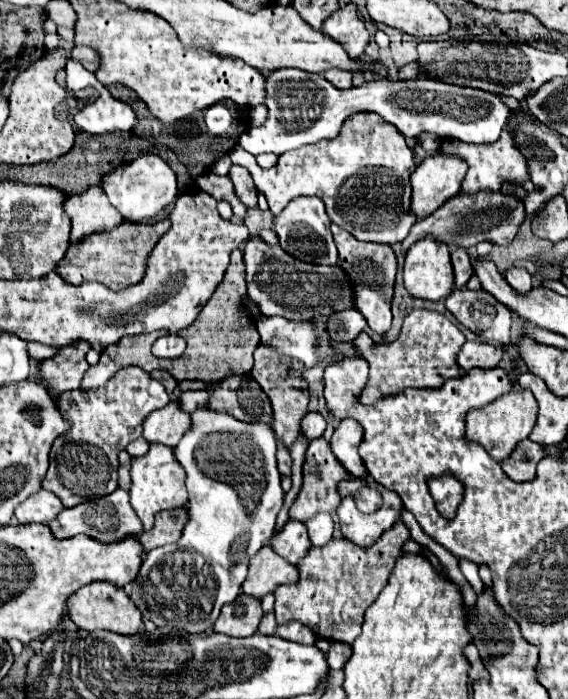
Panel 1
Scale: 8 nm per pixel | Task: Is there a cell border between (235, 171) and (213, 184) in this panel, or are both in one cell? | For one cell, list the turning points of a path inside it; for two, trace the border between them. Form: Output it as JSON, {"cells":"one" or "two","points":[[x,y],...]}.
{"cells":"two","points":[[228,175],[229,179],[233,182],[237,197],[248,208]]}

